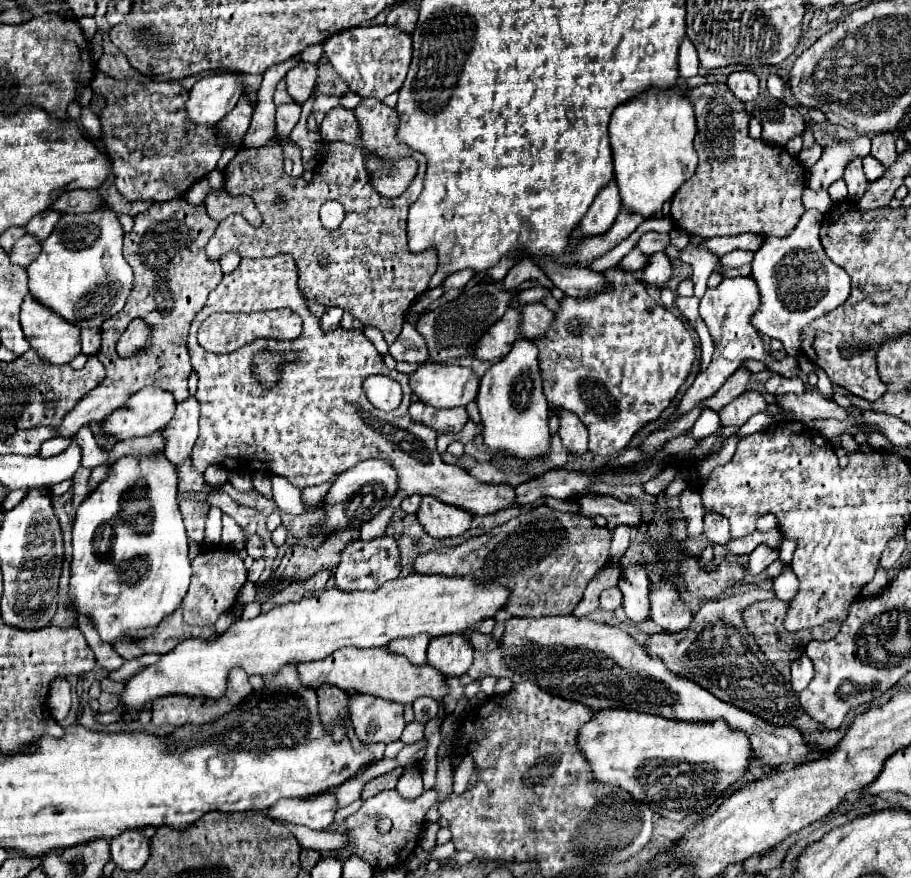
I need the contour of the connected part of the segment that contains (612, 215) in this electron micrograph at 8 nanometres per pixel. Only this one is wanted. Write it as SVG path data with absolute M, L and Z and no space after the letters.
M610 180L610 184L598 194L592 208L586 212L586 216L580 220L578 230L584 236L600 236L606 234L612 224L616 222L616 214L620 214L620 194L616 190L616 182Z

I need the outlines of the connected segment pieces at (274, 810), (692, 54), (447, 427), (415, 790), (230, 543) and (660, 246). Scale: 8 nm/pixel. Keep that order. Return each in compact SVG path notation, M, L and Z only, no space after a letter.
M332 792L316 794L316 798L280 800L270 808L270 816L290 824L302 824L312 830L326 830L334 822L338 800Z
M684 38L682 44L680 44L680 56L678 56L680 78L696 76L698 68L700 68L700 62L698 62L698 56L696 56L696 48L692 46L692 42L688 38Z
M414 402L410 406L410 416L412 416L412 420L422 422L438 432L460 432L468 420L466 408L436 410L432 406L424 406L422 402Z
M408 764L404 768L404 774L400 776L396 790L406 798L416 798L418 794L422 794L422 790L424 790L422 788L422 776L420 776L420 770L416 764Z
M224 514L222 516L222 546L226 550L240 552L246 546L246 538L248 538L246 530L242 526L238 526L232 516Z
M646 232L642 234L642 238L638 240L636 248L642 252L642 254L654 254L658 250L664 250L664 246L670 242L668 234L658 234L658 232Z

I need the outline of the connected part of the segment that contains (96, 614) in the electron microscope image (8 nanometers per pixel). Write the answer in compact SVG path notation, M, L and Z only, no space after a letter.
M124 456L112 464L108 478L92 490L76 510L72 528L72 574L66 608L76 618L86 616L100 634L102 642L114 644L120 638L130 638L132 632L142 628L156 628L182 604L190 584L190 558L188 536L178 512L176 484L176 466L168 458Z

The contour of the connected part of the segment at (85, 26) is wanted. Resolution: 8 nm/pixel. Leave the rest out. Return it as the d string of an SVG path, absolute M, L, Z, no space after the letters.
M87 16L81 17L78 19L78 23L80 24L80 28L82 28L82 31L84 32L84 36L86 36L88 40L91 40L98 30L94 18Z

